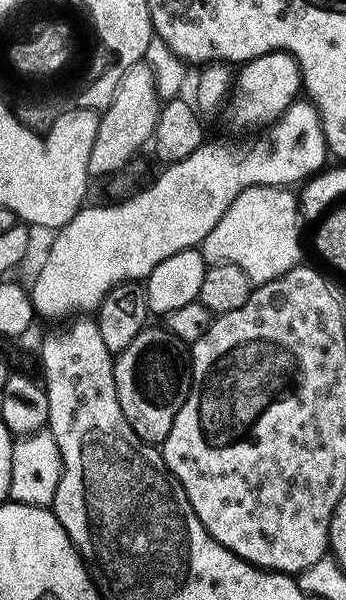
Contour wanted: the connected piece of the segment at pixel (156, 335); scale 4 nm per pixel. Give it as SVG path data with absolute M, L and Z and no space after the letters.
M149 324L144 327L130 345L120 354L115 355L114 388L118 392L118 404L134 428L134 432L143 442L163 444L170 436L174 416L178 408L192 393L192 356L189 343L184 342L174 332L165 330L163 325Z

